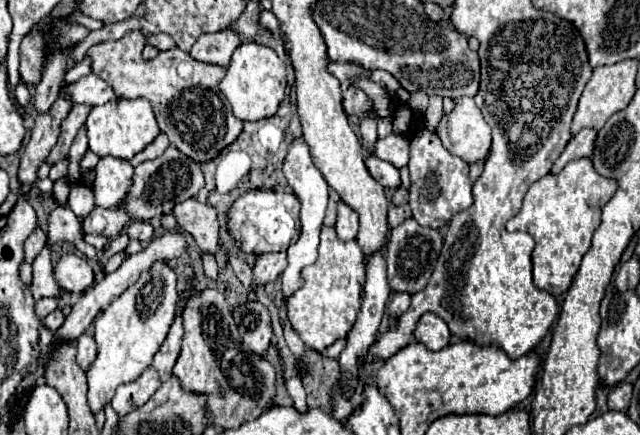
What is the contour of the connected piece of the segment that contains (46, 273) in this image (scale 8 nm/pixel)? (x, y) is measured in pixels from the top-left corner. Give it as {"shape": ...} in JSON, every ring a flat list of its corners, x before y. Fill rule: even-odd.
{"shape":[[48,245,33,262,33,284,29,286,29,290,35,300,59,294,59,286,55,284,55,278,53,278,53,266]]}

